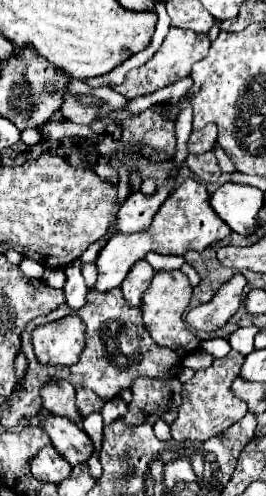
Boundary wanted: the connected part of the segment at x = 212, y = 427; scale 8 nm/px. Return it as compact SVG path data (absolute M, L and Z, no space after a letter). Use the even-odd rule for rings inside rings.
M232 350L228 356L216 358L212 366L198 370L194 378L182 386L182 404L178 408L178 418L170 426L174 440L179 442L208 440L212 436L222 434L222 430L238 422L248 412L246 402L236 398L230 390L232 380L240 374L242 364L244 364L244 356Z

